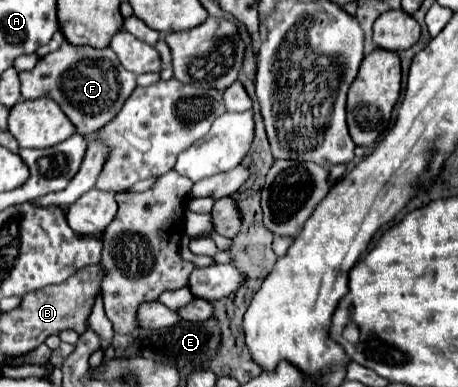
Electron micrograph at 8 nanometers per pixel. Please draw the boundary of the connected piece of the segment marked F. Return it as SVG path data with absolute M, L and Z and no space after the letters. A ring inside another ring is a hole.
M67 40L55 52L39 58L33 70L19 72L21 96L25 100L35 100L41 96L53 98L83 136L97 132L117 114L117 110L121 110L137 86L135 78L137 76L133 72L121 66L111 48L97 50L91 46L73 46Z

